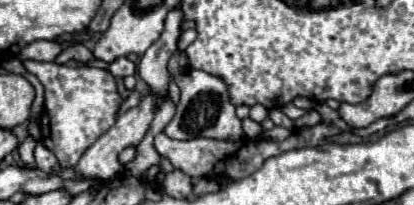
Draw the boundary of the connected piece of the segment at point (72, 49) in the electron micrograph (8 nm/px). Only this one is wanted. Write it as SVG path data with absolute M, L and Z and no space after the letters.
M75 42L75 44L69 44L69 46L59 54L59 58L57 58L55 62L57 62L57 64L65 64L67 58L89 58L89 60L91 60L93 54L91 54L81 42L79 42L79 44Z

